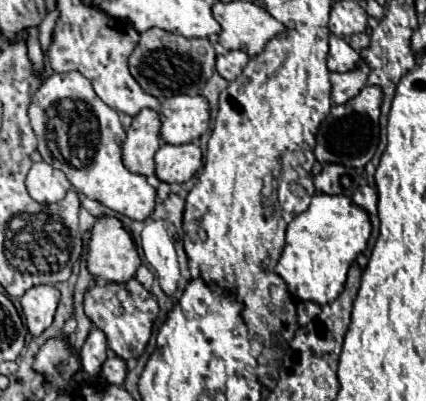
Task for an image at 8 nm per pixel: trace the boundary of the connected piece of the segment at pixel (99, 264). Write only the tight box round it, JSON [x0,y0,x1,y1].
[88,216,142,284]

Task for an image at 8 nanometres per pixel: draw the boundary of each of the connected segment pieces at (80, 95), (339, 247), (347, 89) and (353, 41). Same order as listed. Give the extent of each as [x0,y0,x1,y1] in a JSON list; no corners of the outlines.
[[28,72,156,220],[276,194,370,304],[330,64,368,104],[348,32,370,52]]

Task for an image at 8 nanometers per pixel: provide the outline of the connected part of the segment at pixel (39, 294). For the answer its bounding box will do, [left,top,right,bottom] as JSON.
[20,286,60,336]

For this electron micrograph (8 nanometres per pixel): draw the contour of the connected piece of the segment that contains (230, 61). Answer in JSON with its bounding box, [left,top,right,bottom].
[216,50,250,82]

